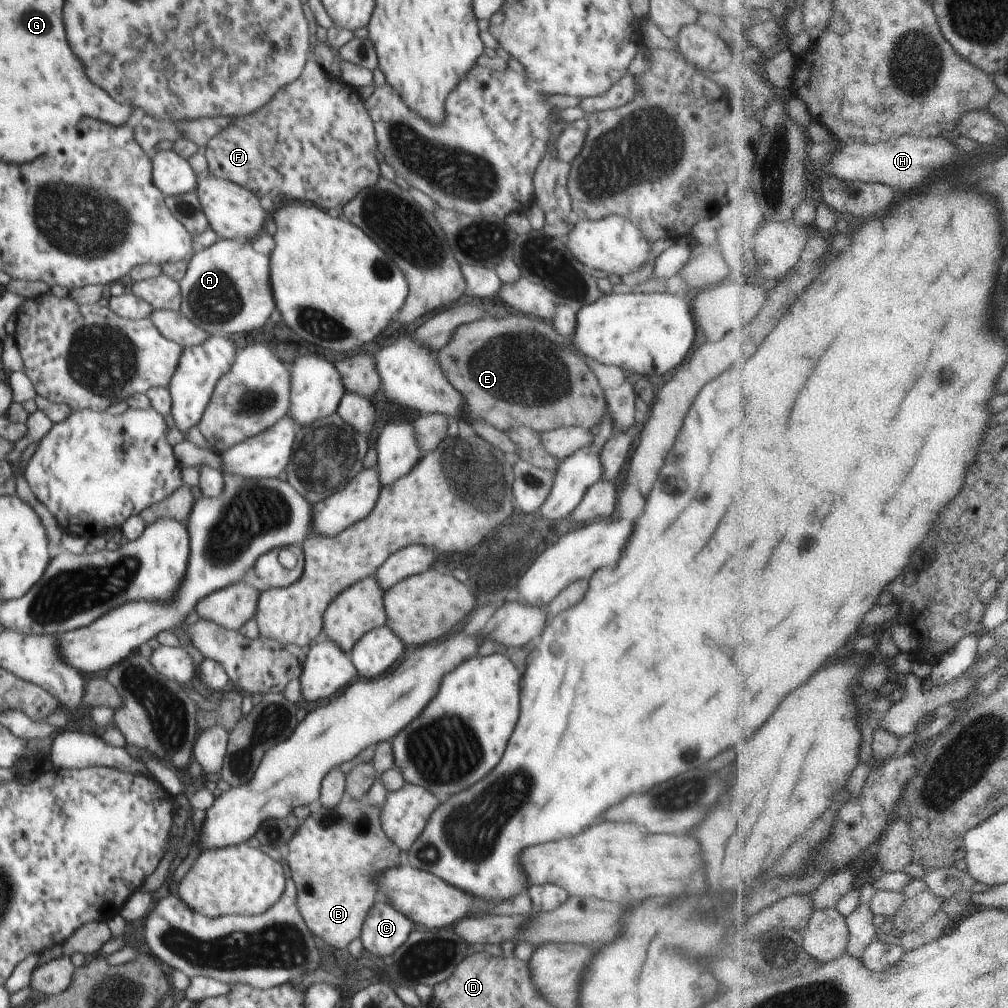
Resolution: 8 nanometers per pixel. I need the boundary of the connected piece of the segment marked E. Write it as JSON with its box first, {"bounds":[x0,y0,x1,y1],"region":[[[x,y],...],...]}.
{"bounds":[436,314,607,433],"region":[[[518,314],[510,315],[508,318],[497,319],[494,316],[488,316],[479,321],[471,322],[459,326],[453,338],[449,343],[436,352],[437,359],[440,366],[447,376],[447,379],[460,391],[460,394],[466,401],[465,411],[467,415],[472,419],[480,419],[492,425],[495,429],[506,430],[515,428],[529,428],[531,431],[537,433],[550,432],[553,429],[559,428],[581,428],[581,429],[598,429],[599,423],[603,417],[607,416],[607,400],[605,391],[600,386],[598,378],[594,374],[594,362],[592,359],[588,359],[587,356],[582,355],[571,346],[571,336],[564,336],[557,332],[552,326],[552,323],[546,325],[536,318],[527,317]]]}

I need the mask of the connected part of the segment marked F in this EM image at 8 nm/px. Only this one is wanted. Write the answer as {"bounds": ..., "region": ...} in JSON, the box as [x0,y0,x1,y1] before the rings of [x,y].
{"bounds":[204,58,381,214],"region":[[[308,58],[302,74],[292,84],[277,91],[268,104],[249,115],[232,117],[235,120],[232,126],[207,142],[204,151],[209,166],[208,173],[231,180],[253,192],[268,212],[276,212],[292,200],[312,202],[326,212],[336,208],[334,214],[338,214],[340,206],[343,207],[363,188],[375,185],[381,177],[379,161],[374,155],[378,148],[373,122],[358,91],[340,80],[330,80],[330,106],[332,108],[328,112],[328,80],[324,76],[324,69],[315,60]]]}

